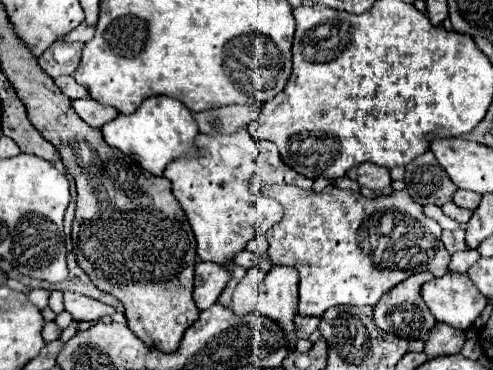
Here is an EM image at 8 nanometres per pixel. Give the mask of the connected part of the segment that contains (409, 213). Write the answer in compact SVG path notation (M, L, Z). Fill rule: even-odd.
M272 186L272 188L268 188L264 194L270 196L270 198L274 198L274 200L278 200L278 202L282 204L282 208L284 208L282 220L266 232L266 238L268 238L268 242L270 242L268 254L270 254L270 258L272 258L274 264L288 264L288 266L298 268L298 272L300 272L300 302L298 302L298 314L300 314L300 316L322 316L330 306L338 306L338 304L374 306L374 304L382 298L382 294L386 294L390 288L394 288L394 286L400 284L402 280L410 278L410 276L412 276L414 272L418 272L418 270L428 270L428 272L432 272L434 276L444 276L444 274L446 274L446 266L448 266L448 262L450 262L450 254L448 254L448 250L444 248L444 244L442 244L442 240L440 240L442 228L440 228L440 224L438 224L436 220L424 216L422 206L416 204L404 190L392 192L390 196L380 196L380 198L376 198L376 200L368 200L368 198L364 198L362 194L356 194L356 192L350 192L350 190L340 190L340 188L336 188L336 186L326 186L322 192L316 192L316 190L306 192L304 188L298 188L298 186Z

